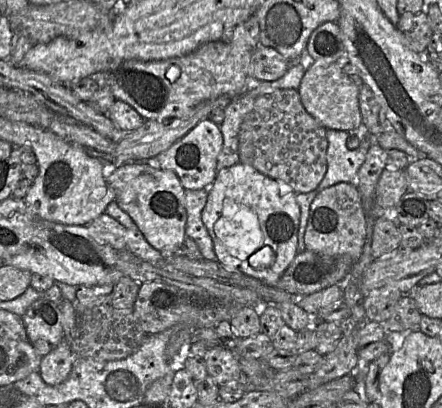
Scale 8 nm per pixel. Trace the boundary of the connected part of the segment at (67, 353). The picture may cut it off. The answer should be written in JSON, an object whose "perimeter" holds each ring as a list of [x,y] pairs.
{"perimeter":[[[65,340],[41,358],[39,374],[48,385],[58,385],[69,376],[74,364],[75,354],[70,344]]]}

